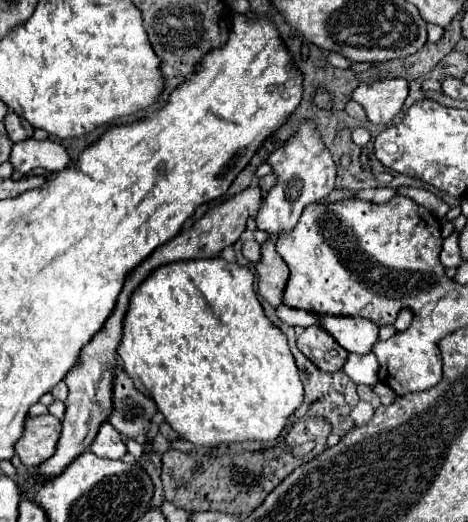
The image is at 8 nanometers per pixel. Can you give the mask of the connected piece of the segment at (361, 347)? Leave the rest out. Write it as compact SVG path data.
M318 315L318 327L330 333L340 347L348 353L366 355L378 341L378 325L364 317L344 317L344 315Z

